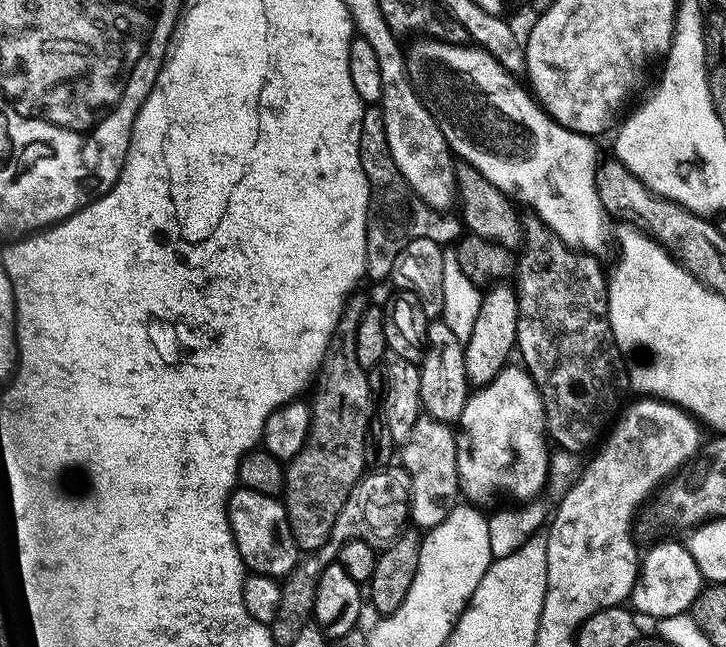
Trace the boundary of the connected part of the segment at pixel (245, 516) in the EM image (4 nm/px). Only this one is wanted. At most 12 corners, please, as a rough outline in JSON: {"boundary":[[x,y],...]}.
{"boundary":[[237,487],[231,535],[247,567],[284,578],[297,569],[285,501]]}

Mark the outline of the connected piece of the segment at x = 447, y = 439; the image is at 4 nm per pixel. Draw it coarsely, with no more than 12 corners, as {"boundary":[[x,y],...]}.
{"boundary":[[423,419],[402,445],[419,529],[460,496],[455,431]]}

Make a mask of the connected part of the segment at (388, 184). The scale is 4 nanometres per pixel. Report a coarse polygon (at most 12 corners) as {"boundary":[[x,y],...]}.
{"boundary":[[365,107],[358,159],[370,202],[370,281],[391,277],[414,238],[459,241],[455,215],[402,178],[379,107]]}

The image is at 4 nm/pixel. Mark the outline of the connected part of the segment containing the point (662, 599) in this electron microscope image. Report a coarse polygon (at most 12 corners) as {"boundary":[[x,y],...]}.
{"boundary":[[688,547],[643,553],[630,604],[657,622],[687,613],[705,584]]}

